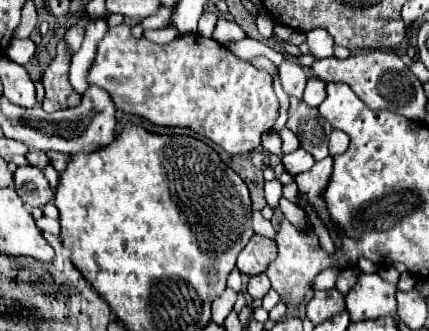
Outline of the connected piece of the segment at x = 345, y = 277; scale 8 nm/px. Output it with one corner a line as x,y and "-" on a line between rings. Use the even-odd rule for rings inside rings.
352,268
342,270
338,274
338,280
336,280
336,290
342,292
342,296
346,296
348,294
348,288
352,288
356,284
358,276
360,276
360,270
352,270

